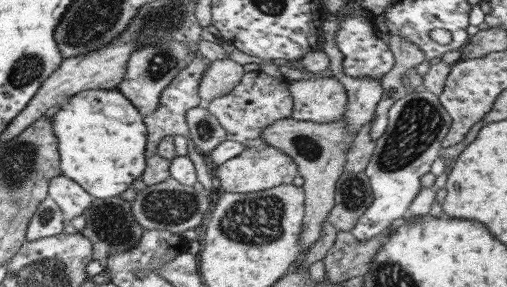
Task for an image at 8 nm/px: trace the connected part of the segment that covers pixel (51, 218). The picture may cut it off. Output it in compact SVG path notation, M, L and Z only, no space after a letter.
M46 196L36 206L36 211L28 221L26 227L25 241L32 242L38 238L51 237L62 233L65 222L62 211L54 201Z

